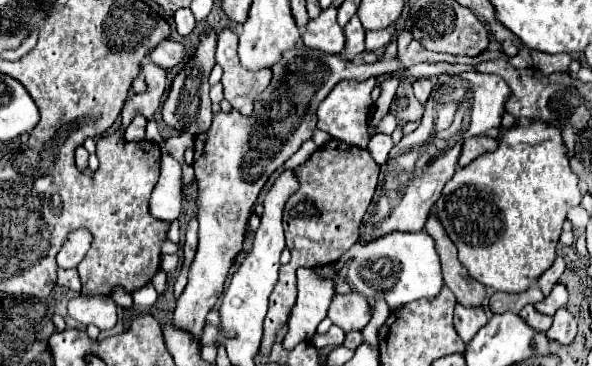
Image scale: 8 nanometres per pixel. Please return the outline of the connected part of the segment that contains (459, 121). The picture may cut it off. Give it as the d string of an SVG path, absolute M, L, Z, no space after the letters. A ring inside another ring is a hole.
M464 71L460 75L450 75L450 73L440 75L438 83L436 83L436 87L434 87L434 91L426 103L420 127L416 131L412 131L410 135L404 135L402 141L392 147L388 161L380 167L378 187L376 187L374 199L372 199L372 203L364 215L362 227L360 227L360 241L372 241L372 239L386 235L386 233L392 233L392 231L420 231L420 229L424 229L426 217L432 211L434 203L440 199L442 187L454 175L464 139L484 135L486 129L500 127L500 117L504 113L504 103L508 99L508 93L510 91L508 91L506 81L500 79L498 75L486 75L486 73L474 73L474 71ZM444 105L456 107L454 113L442 117L440 107L444 107Z

